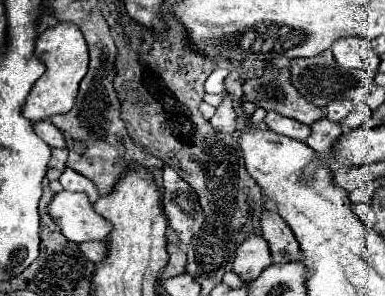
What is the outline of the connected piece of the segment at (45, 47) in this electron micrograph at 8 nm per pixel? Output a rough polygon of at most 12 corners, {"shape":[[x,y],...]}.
{"shape":[[73,24],[37,36],[45,64],[23,104],[33,122],[73,108],[87,44]]}

